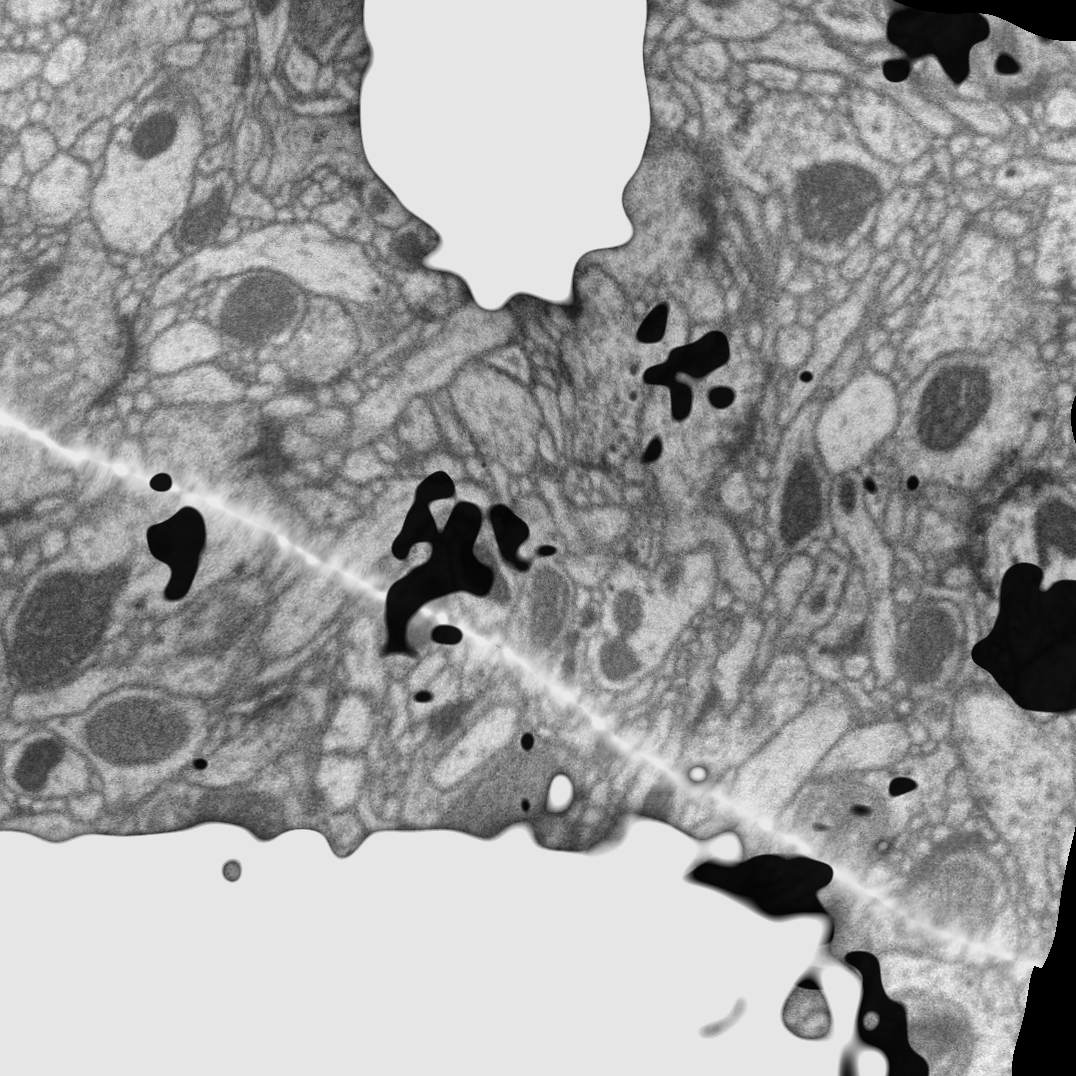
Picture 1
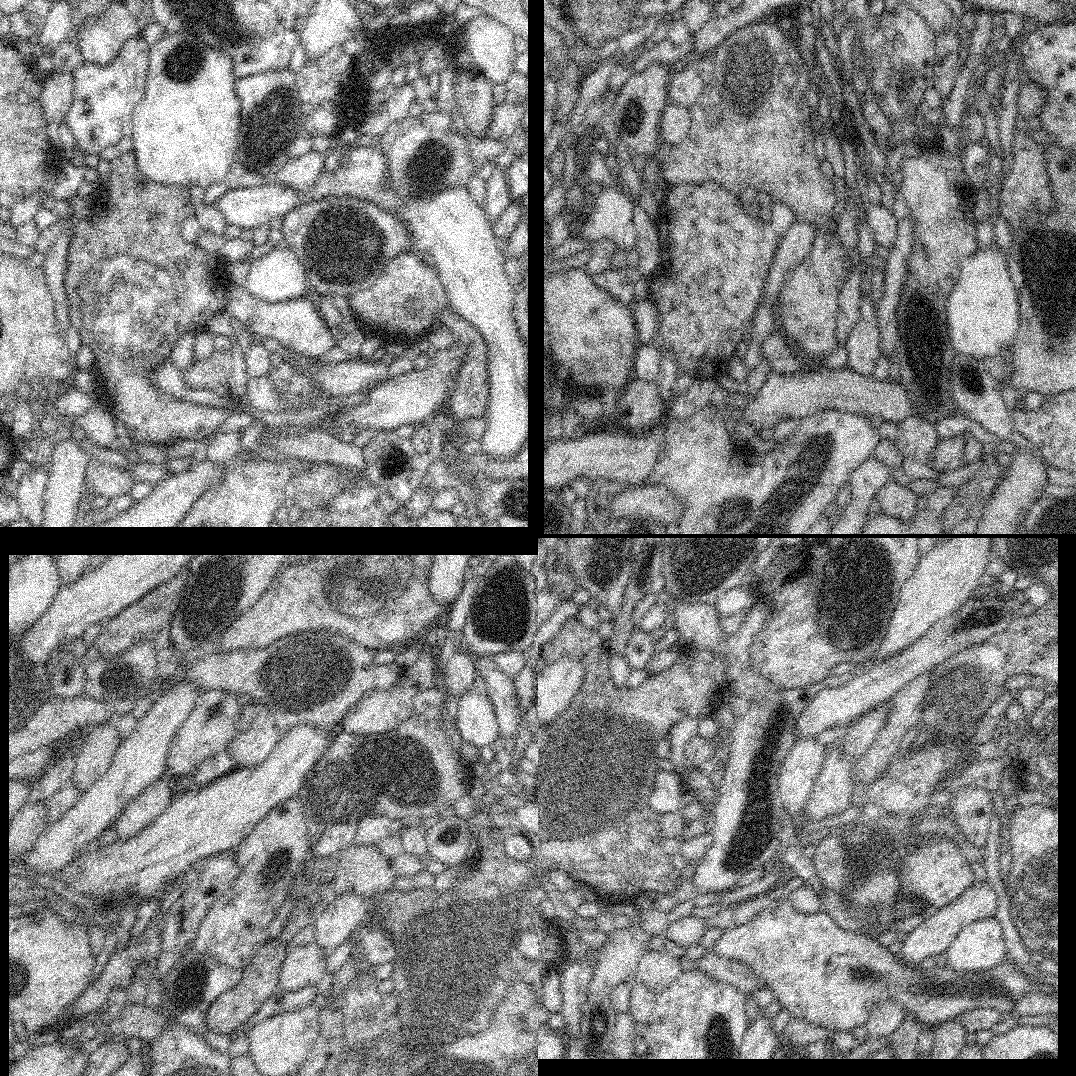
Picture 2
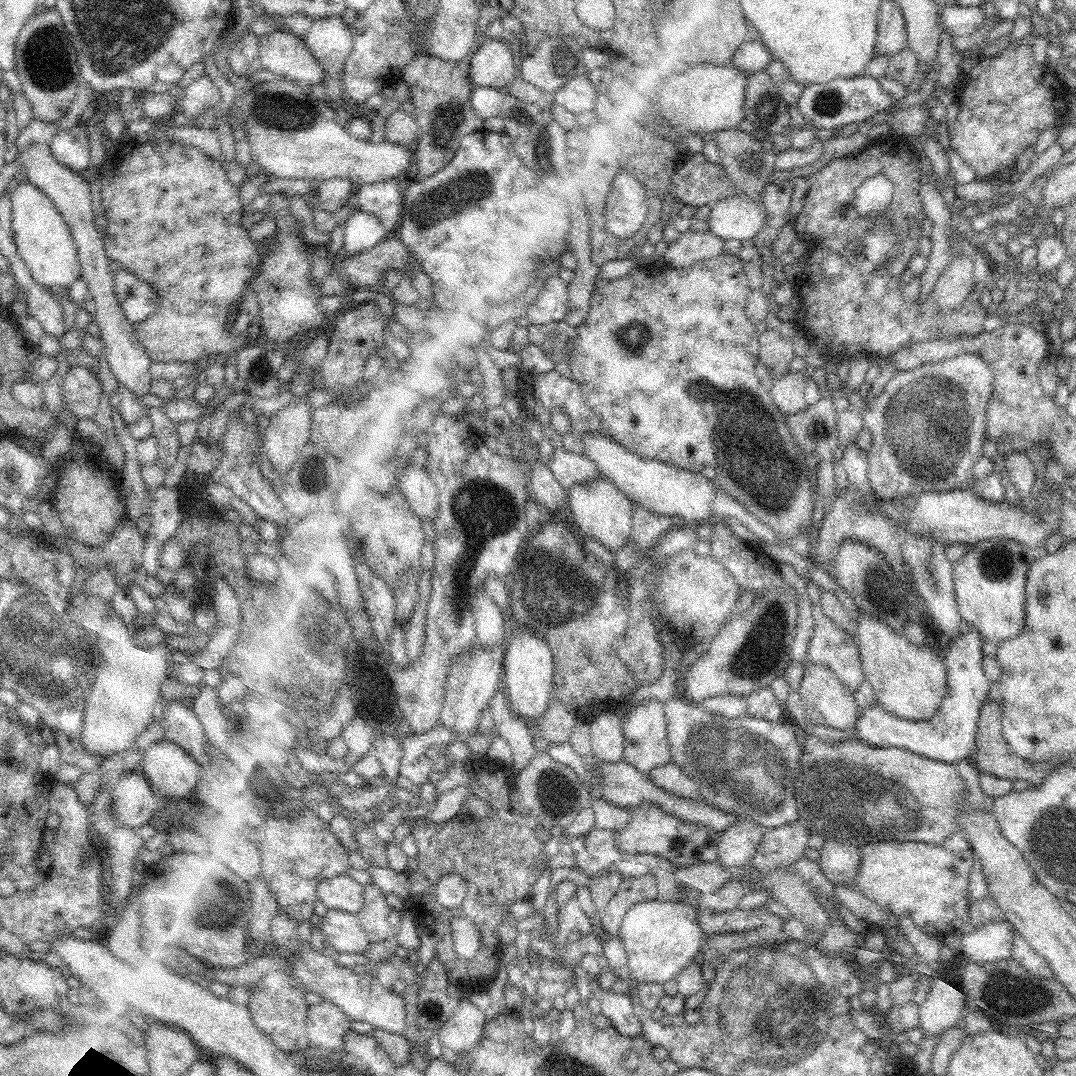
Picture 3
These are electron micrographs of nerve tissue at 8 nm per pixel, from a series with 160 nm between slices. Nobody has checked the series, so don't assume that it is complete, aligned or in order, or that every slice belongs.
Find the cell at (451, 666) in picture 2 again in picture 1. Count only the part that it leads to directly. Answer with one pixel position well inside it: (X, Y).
(346, 730)

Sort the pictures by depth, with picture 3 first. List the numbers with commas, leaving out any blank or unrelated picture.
3, 1, 2

